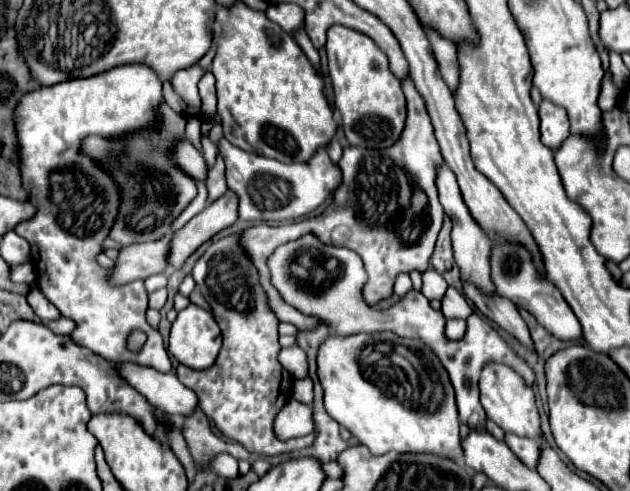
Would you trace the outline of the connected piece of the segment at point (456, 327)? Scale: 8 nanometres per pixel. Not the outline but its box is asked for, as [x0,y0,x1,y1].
[446,320,466,338]

